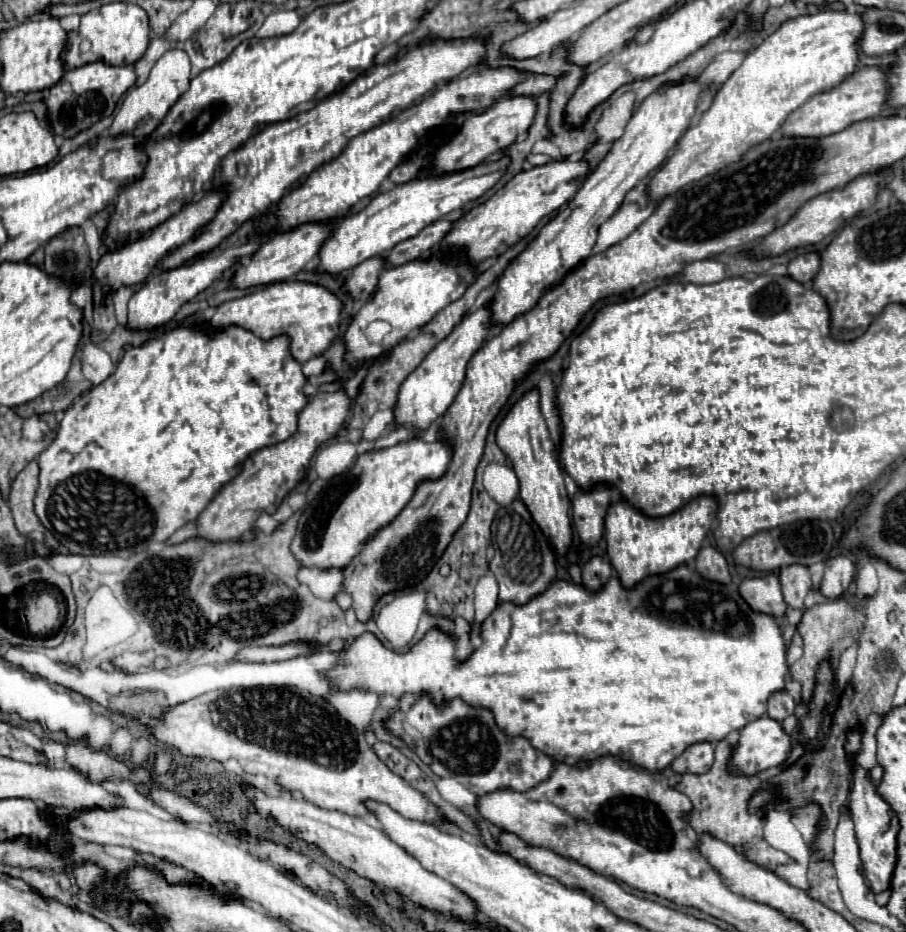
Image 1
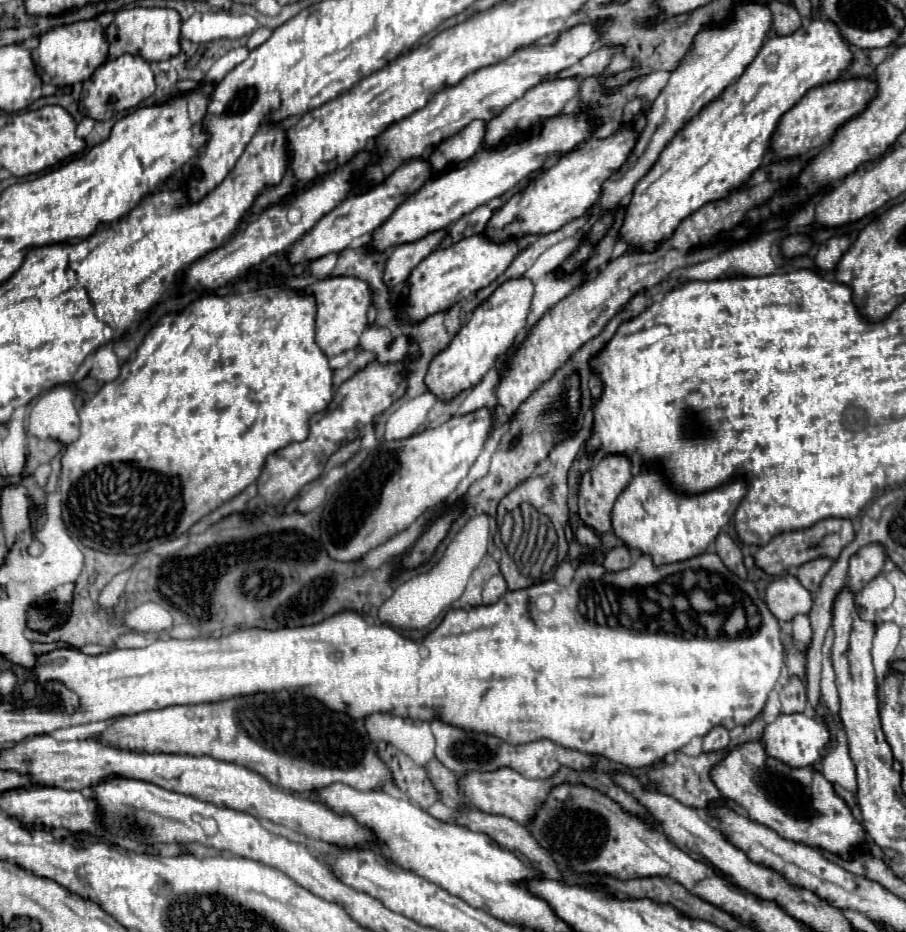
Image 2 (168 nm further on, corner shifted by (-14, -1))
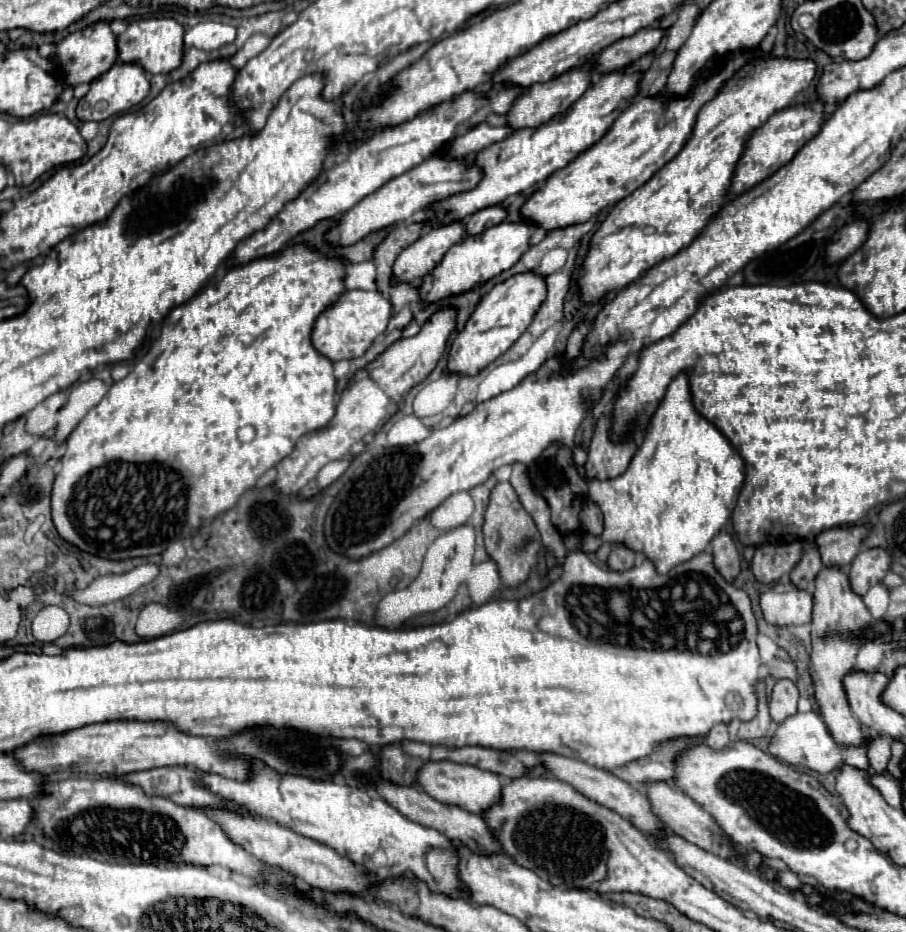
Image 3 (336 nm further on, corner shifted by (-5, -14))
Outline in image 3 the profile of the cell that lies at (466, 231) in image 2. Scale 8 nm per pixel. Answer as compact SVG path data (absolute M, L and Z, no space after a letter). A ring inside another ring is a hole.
M489 206L489 208L483 208L479 212L475 212L467 222L465 222L465 234L471 236L471 234L481 234L483 230L491 228L491 226L497 226L499 222L503 222L505 218L505 210L499 208L499 206Z

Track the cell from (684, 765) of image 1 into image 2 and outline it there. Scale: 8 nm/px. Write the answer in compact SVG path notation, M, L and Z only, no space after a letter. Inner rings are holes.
M716 725L706 737L704 737L704 751L722 751L730 743L728 729L722 725Z

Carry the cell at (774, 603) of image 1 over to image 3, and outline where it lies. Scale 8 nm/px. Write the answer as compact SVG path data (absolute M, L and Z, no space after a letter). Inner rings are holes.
M775 584L761 596L761 612L767 624L791 626L811 622L813 598L805 590L797 590L793 584Z

